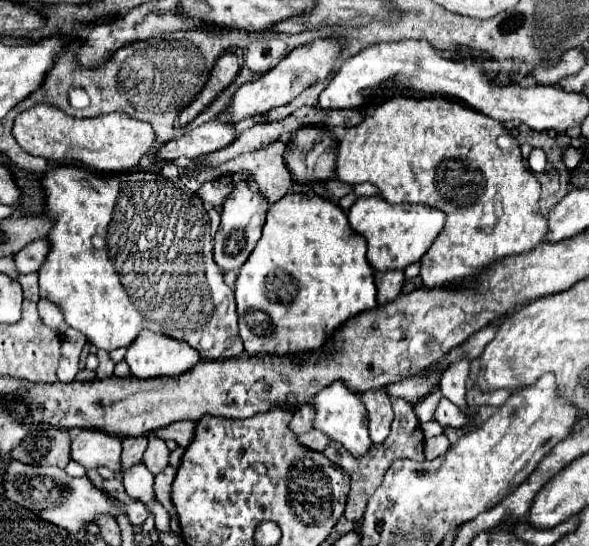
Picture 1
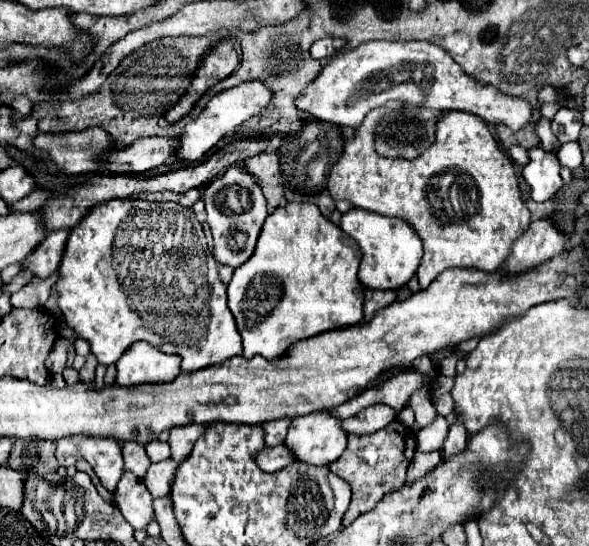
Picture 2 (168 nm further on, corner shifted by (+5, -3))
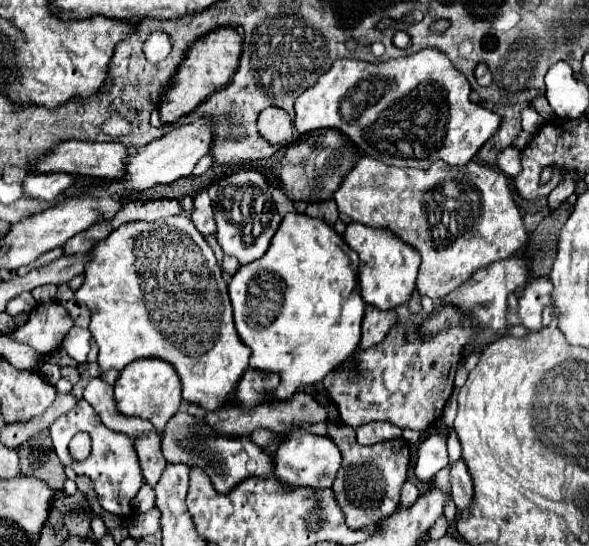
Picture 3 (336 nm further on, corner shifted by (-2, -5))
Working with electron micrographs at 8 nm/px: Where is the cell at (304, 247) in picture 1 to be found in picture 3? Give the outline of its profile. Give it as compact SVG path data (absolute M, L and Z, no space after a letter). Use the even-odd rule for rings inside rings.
M287 213L275 233L275 237L271 239L271 247L267 249L267 255L263 255L263 259L259 259L259 263L251 263L251 265L241 265L239 271L233 275L231 283L229 283L229 297L233 299L233 313L235 313L235 327L237 333L241 337L241 341L251 349L251 361L249 365L253 369L261 369L261 371L277 371L281 377L281 385L275 391L277 399L289 399L301 385L313 385L325 379L327 373L331 373L333 369L337 369L345 359L349 359L361 339L361 321L365 315L365 301L361 297L361 287L359 287L359 279L357 273L353 269L351 257L343 251L345 247L339 245L341 235L337 235L327 221L319 219L319 217L309 217L305 213Z

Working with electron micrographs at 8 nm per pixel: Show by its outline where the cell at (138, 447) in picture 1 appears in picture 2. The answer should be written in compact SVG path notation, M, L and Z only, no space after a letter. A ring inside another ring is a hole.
M126 441L122 445L122 453L124 453L124 465L128 471L132 471L136 477L144 477L144 473L150 467L150 457L146 455L144 445L134 443L134 441Z

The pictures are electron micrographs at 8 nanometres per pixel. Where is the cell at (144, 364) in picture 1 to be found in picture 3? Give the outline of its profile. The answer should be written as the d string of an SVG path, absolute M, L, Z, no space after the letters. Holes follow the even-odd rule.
M137 359L133 363L129 363L117 383L115 383L115 399L117 399L117 407L119 411L123 411L123 415L137 415L143 419L149 419L159 433L165 431L165 423L179 411L181 407L181 379L175 371L175 367L171 367L171 363L161 361L161 359Z

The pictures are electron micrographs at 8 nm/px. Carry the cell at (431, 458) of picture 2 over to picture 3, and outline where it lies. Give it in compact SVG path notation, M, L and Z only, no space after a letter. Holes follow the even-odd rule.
M407 481L405 485L403 485L403 491L401 491L401 505L411 505L421 493L425 493L425 491L429 491L431 489L431 483L423 483L423 481L417 481L417 483L411 483L411 481Z

